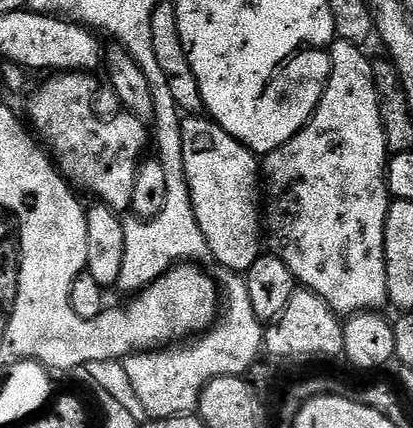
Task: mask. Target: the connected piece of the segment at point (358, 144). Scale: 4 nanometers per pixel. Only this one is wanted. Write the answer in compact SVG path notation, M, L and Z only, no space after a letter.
M340 39L334 40L329 55L329 80L325 82L325 90L317 110L308 123L282 149L266 153L263 157L263 233L267 238L268 252L287 263L291 275L295 275L300 288L310 289L312 293L319 295L319 299L326 301L338 315L381 311L389 301L385 262L385 224L389 218L391 198L385 182L385 166L391 154L385 145L385 132L381 122L381 98L377 91L377 83L373 79L374 62L365 58L365 51L360 45L352 45Z

